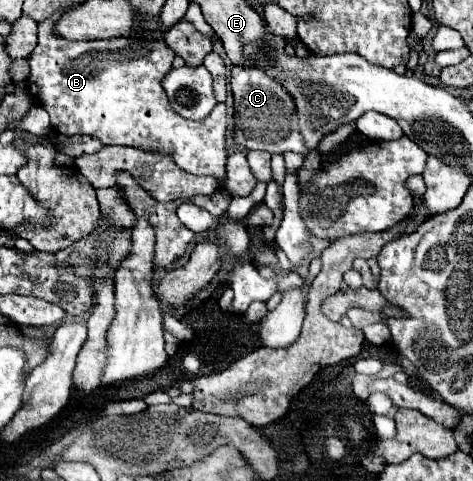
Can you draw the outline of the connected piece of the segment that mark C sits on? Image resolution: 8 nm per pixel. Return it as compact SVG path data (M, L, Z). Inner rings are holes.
M233 66L231 68L231 90L235 98L235 144L239 150L265 150L269 154L283 152L299 152L309 154L303 138L297 130L295 106L289 92L265 72L249 66Z

